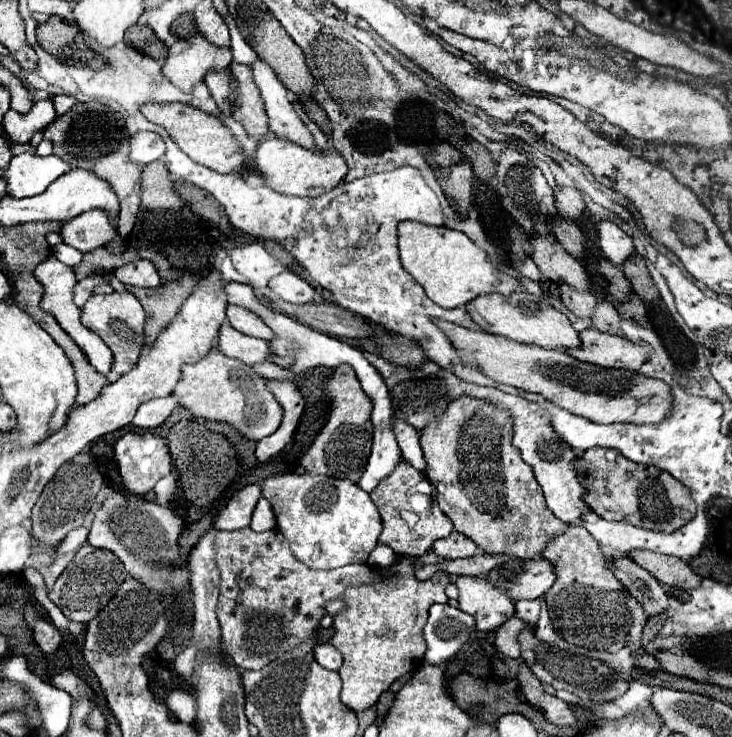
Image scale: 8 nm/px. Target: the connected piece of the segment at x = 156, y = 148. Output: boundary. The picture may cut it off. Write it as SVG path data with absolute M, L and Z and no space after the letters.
M136 132L130 138L130 160L138 166L146 166L162 158L166 146L162 138L154 132Z

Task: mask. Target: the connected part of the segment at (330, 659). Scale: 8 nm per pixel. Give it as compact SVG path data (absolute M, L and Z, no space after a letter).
M316 644L314 646L314 658L320 666L328 668L328 670L338 670L342 666L342 654L330 644Z

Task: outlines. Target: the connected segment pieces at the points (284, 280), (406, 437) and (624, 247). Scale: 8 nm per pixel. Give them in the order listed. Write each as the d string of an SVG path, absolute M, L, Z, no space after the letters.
M282 272L270 280L270 290L286 302L306 304L314 296L314 288L294 272Z
M394 418L394 432L396 432L398 446L402 450L404 462L414 466L422 474L426 474L426 460L424 460L422 448L420 448L420 432L414 426L410 426L398 418Z
M602 220L598 224L598 236L600 236L598 240L600 250L608 258L608 262L612 262L614 266L624 266L628 256L634 252L632 238L610 220Z

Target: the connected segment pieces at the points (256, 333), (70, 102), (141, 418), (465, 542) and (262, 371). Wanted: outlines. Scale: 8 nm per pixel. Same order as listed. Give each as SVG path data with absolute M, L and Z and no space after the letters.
M228 306L226 318L230 322L232 328L236 328L238 332L246 334L246 336L254 336L254 338L264 338L270 340L272 338L272 330L250 310L240 308L240 306Z
M54 96L52 102L54 102L54 108L56 108L56 114L60 116L60 114L66 114L76 104L76 98L72 98L72 96Z
M174 394L164 398L154 398L152 402L144 402L144 406L140 406L140 410L136 412L132 426L158 428L164 424L164 420L172 414L176 406L178 406L178 398Z
M452 530L450 536L438 540L432 550L436 552L436 556L444 558L444 560L454 560L454 558L470 558L476 554L476 546L472 540L464 538L460 532Z
M272 362L252 364L252 368L254 368L260 376L264 376L264 378L282 378L282 380L294 380L294 378L296 378L296 374L290 374L290 372L286 372L284 368L272 364Z

